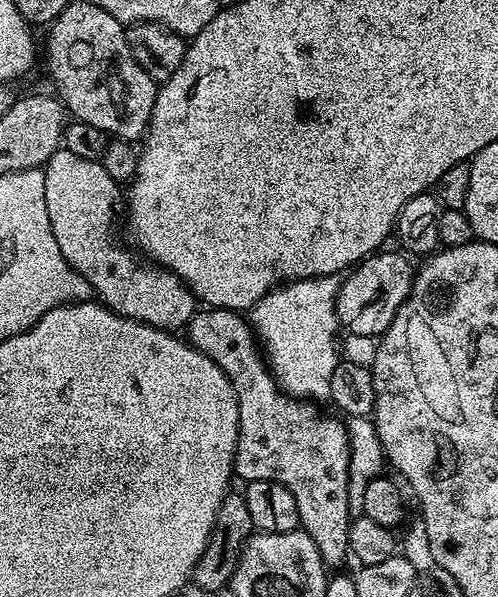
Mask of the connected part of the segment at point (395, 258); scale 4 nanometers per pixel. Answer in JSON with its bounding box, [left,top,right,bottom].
[337,251,415,338]

